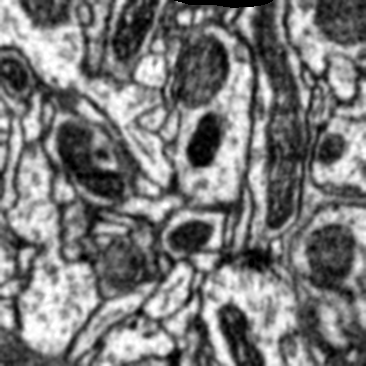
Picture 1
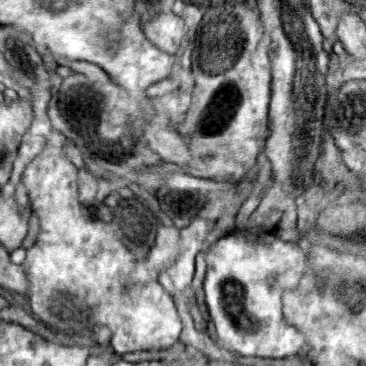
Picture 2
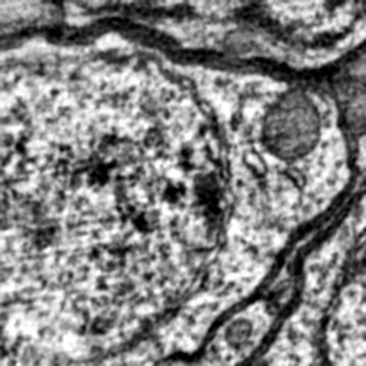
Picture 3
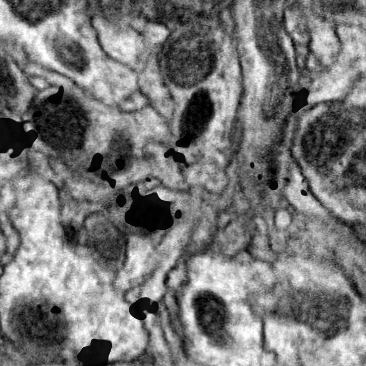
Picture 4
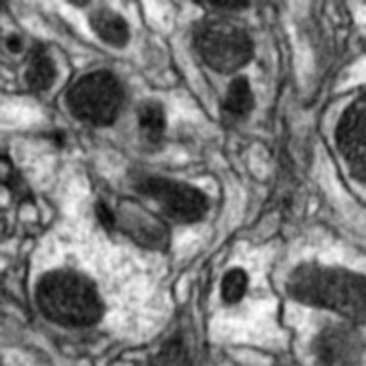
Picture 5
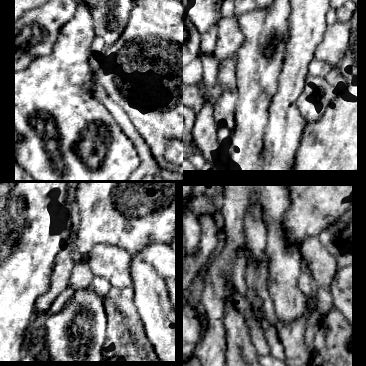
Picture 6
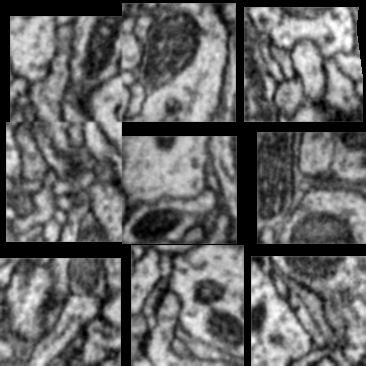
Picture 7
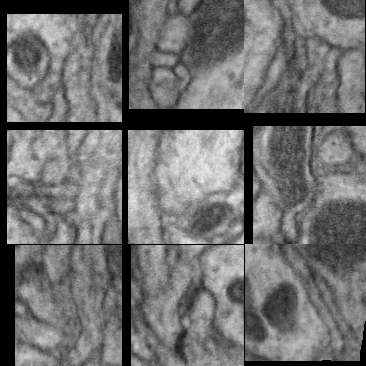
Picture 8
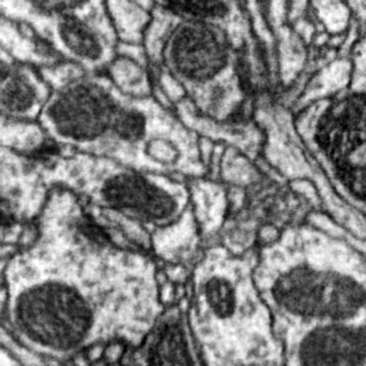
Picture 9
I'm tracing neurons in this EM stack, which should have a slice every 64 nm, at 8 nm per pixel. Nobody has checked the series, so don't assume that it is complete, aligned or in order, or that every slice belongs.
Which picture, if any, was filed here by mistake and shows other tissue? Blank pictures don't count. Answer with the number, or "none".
3

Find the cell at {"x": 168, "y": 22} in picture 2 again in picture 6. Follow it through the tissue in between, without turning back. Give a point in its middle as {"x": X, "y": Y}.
{"x": 334, "y": 48}

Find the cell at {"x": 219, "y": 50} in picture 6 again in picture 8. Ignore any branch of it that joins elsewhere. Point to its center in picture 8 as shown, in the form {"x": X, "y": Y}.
{"x": 76, "y": 75}

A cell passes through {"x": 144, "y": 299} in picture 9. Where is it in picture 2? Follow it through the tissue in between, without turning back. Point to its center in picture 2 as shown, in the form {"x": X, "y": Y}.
{"x": 76, "y": 274}

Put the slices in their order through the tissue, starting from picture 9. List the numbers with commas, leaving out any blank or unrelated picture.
9, 5, 4, 2, 1, 7, 8, 6

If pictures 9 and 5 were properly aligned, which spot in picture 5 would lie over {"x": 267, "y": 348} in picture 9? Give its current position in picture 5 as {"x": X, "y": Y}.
{"x": 272, "y": 334}

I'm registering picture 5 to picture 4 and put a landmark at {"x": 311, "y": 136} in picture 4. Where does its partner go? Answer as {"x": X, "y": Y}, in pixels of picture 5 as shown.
{"x": 345, "y": 122}

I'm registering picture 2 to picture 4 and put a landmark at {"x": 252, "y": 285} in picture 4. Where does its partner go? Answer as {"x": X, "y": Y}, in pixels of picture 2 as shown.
{"x": 271, "y": 266}

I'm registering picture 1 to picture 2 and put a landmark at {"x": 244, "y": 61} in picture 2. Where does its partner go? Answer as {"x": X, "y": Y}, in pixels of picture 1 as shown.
{"x": 225, "y": 88}

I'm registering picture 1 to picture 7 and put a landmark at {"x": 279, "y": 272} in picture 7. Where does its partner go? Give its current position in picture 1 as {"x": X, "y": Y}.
{"x": 294, "y": 284}

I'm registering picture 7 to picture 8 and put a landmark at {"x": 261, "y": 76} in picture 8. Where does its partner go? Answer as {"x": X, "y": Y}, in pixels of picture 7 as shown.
{"x": 221, "y": 80}

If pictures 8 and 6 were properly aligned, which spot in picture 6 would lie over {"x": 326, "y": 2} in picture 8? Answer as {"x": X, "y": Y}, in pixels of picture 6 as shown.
{"x": 116, "y": 204}

